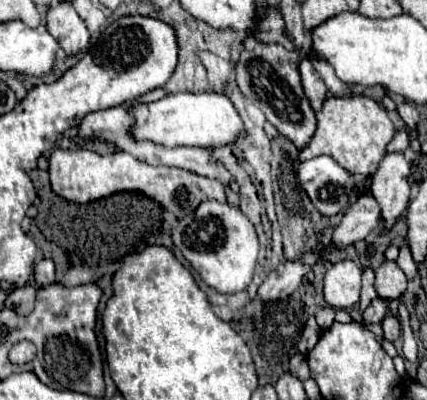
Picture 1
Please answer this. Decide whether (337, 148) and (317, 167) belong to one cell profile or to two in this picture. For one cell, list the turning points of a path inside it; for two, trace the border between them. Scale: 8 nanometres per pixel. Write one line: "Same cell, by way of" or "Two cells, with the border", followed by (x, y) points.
Two cells, with the border (301, 161), (311, 160), (321, 155), (332, 156), (342, 168), (345, 168), (350, 174), (358, 178)

